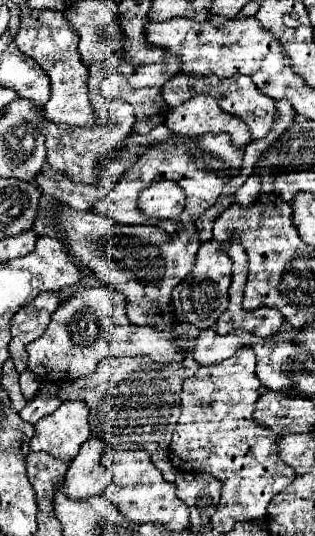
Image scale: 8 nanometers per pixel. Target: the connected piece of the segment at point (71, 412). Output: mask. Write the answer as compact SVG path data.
M82 400L64 402L54 414L44 416L34 424L34 436L30 448L34 452L48 452L60 460L72 460L80 444L90 436L88 406Z

